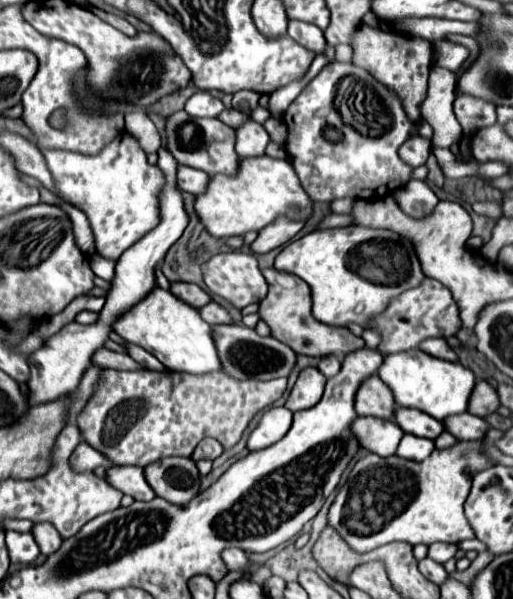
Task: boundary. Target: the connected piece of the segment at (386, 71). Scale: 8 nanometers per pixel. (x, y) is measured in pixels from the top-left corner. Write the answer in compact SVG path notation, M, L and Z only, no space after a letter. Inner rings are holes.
M363 25L355 31L351 39L353 57L351 63L369 71L379 83L389 87L405 107L409 121L415 125L419 117L415 117L415 107L419 107L427 95L427 77L431 69L431 47L425 39L407 39L393 33L379 31L375 27Z

